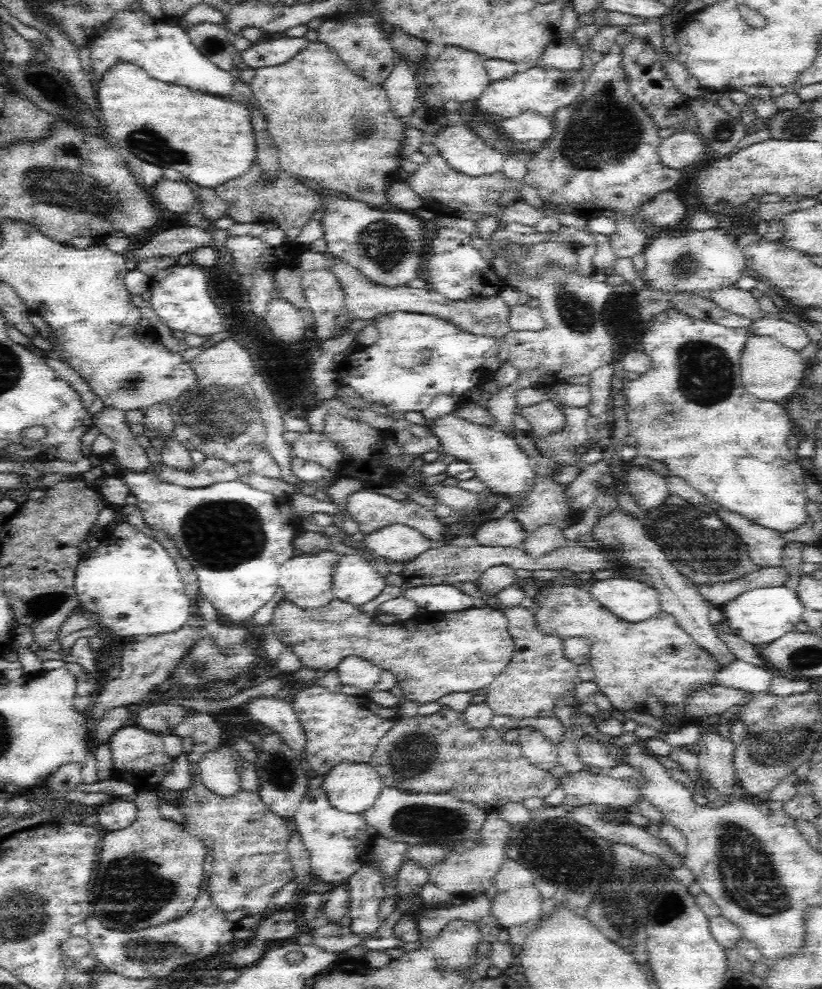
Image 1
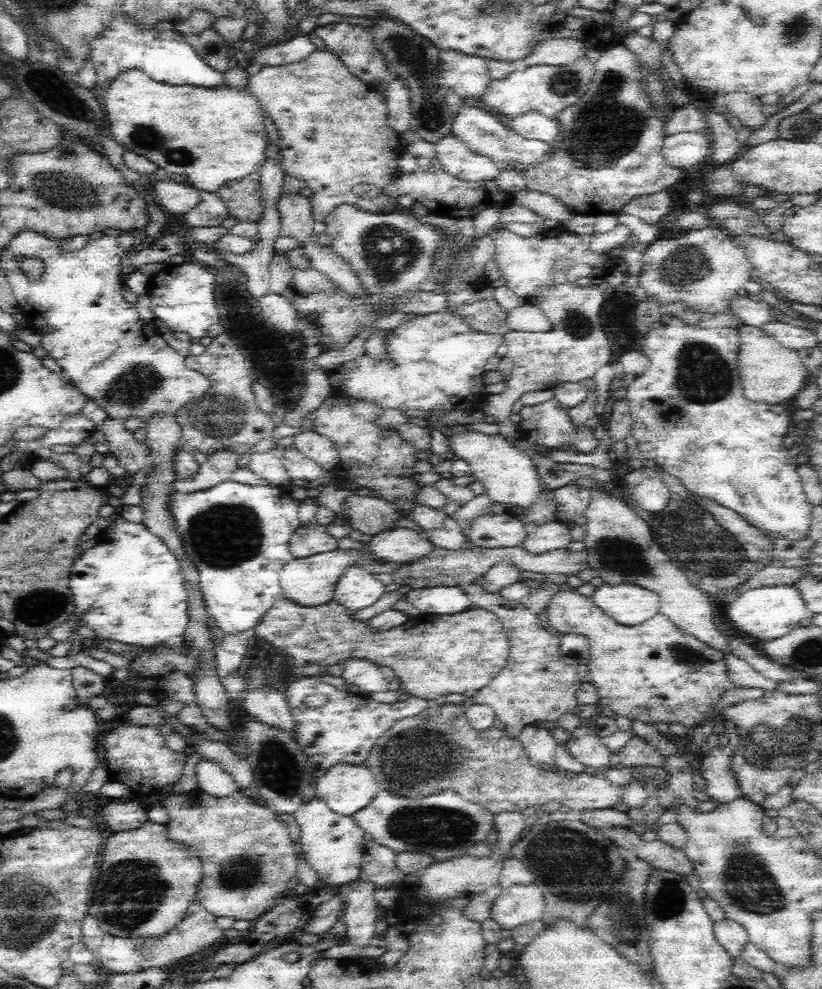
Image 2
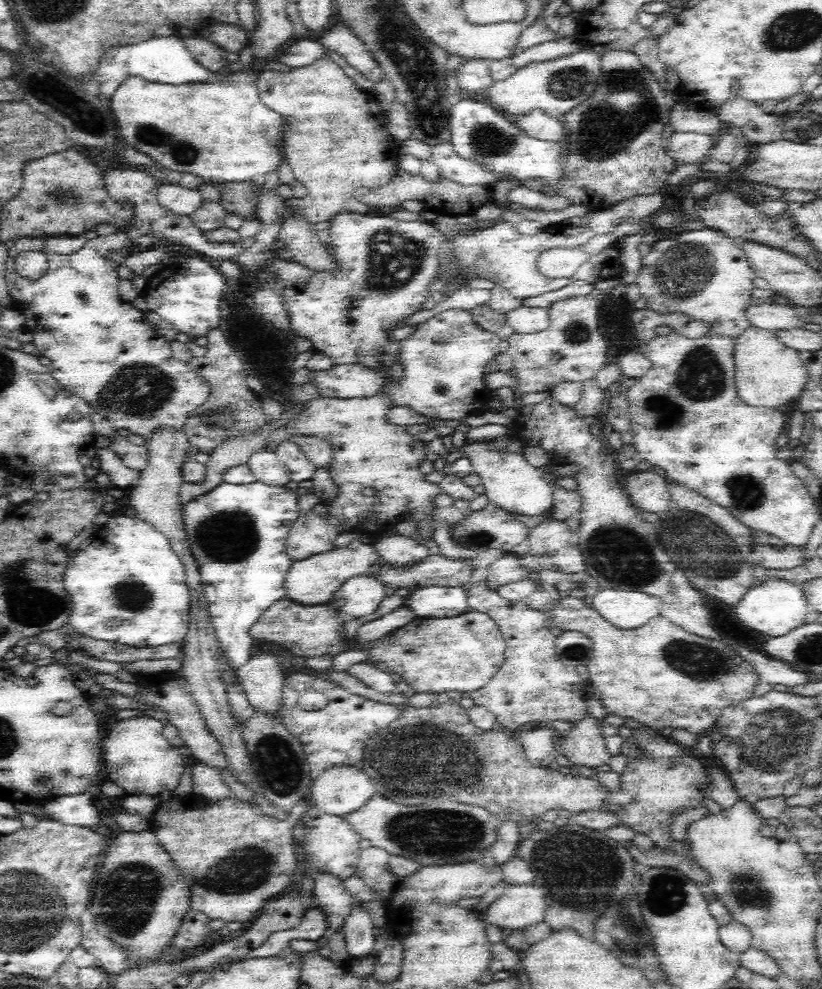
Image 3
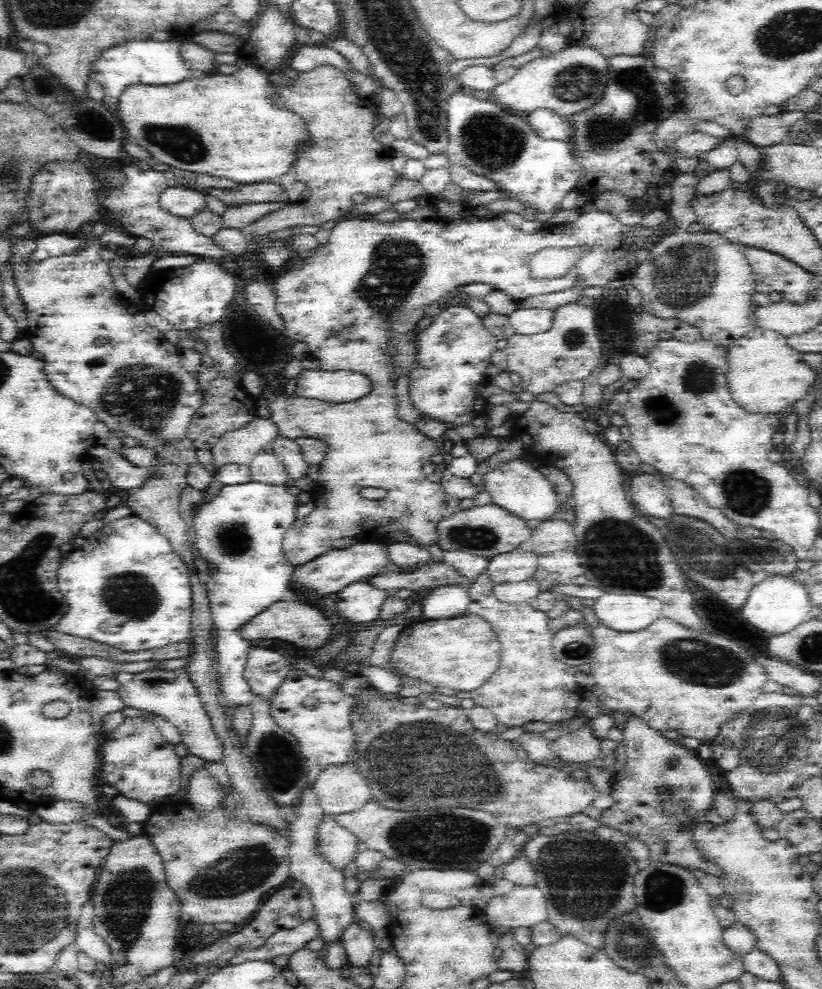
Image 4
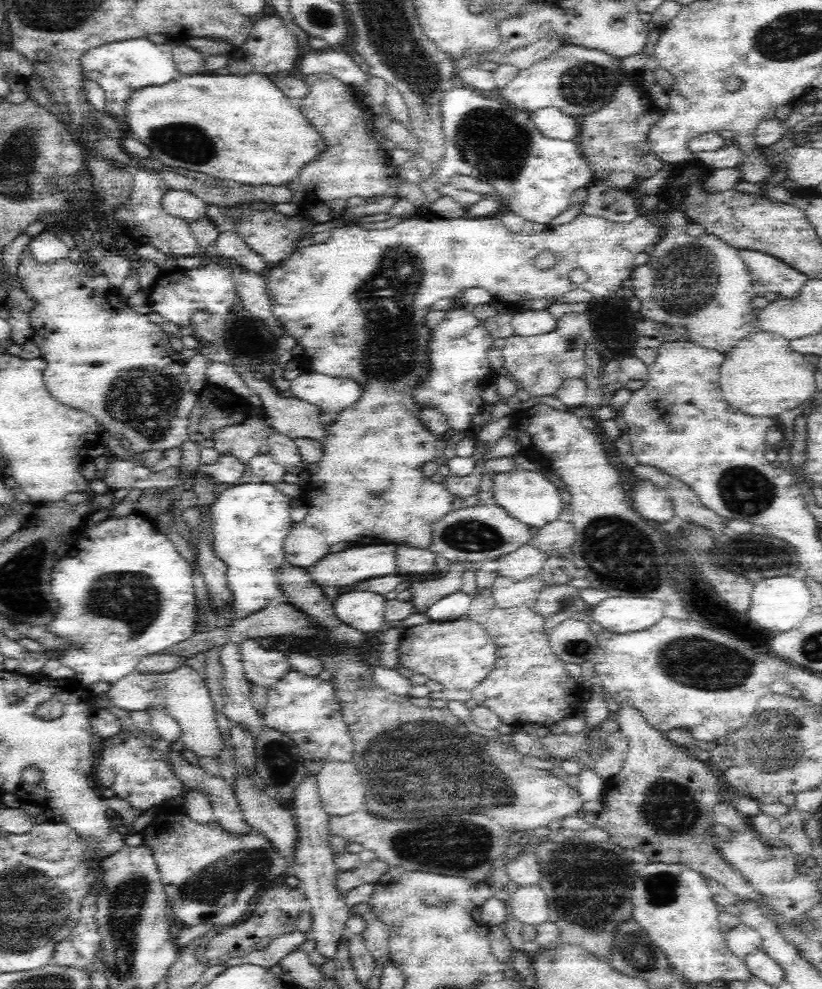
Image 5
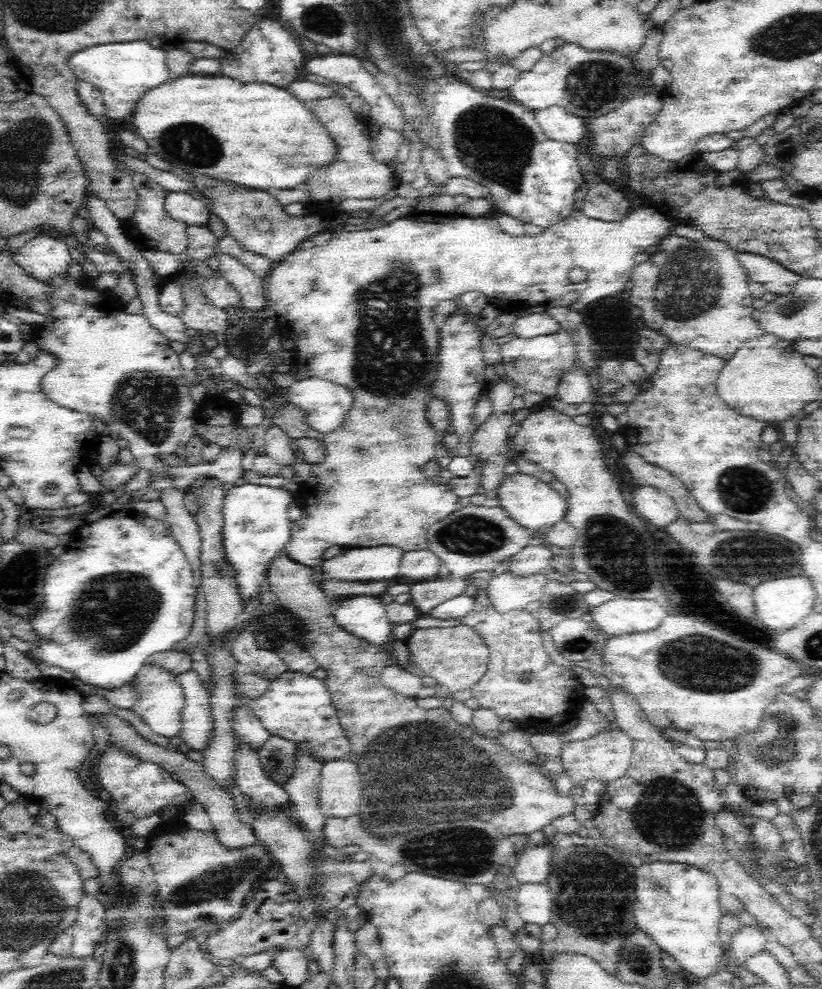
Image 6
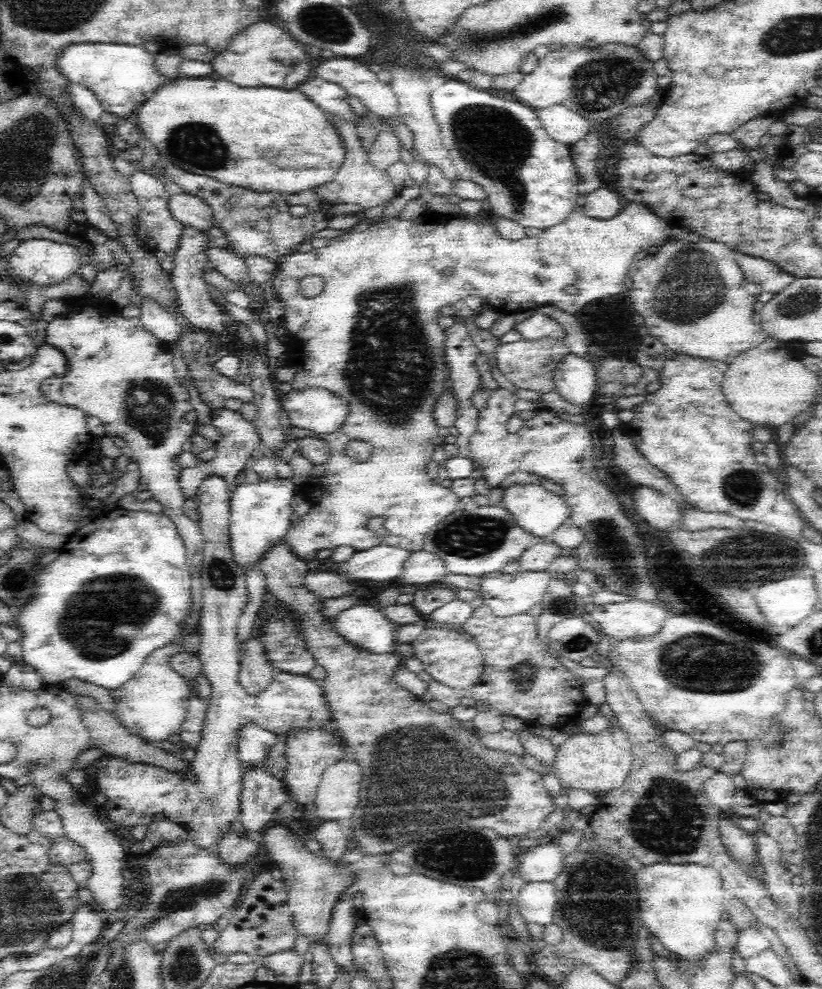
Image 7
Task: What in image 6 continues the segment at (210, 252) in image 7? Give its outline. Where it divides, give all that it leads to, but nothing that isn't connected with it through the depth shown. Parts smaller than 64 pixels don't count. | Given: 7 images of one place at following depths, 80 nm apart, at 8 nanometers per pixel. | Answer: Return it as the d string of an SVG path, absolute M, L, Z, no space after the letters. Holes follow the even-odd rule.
M216 251L214 257L218 261L218 272L239 292L242 307L260 310L266 306L266 280L258 279L252 270L230 254Z

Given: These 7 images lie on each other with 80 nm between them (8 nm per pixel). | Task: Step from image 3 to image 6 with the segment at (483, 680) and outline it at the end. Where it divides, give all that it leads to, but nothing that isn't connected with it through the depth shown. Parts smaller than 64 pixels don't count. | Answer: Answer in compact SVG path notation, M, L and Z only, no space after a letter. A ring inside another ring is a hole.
M460 624L455 628L420 628L407 642L409 662L416 664L426 676L436 678L436 682L448 688L451 693L468 691L484 676L488 664L488 646L472 628Z

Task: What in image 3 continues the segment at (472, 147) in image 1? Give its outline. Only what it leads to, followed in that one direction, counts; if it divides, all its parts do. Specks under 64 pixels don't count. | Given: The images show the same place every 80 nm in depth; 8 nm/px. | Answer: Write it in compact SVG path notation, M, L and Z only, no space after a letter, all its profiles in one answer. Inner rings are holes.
M449 142L431 148L427 161L439 168L441 176L462 186L488 187L493 186L498 181L494 174L484 169L482 165L459 158Z

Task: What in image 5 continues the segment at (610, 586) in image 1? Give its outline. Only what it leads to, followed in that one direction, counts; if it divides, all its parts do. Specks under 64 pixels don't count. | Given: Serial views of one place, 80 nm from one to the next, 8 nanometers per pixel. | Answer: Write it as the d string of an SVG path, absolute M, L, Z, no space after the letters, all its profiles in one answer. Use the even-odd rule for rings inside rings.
M620 595L606 598L598 606L592 608L589 621L598 623L604 629L604 632L610 632L611 634L640 633L642 630L648 630L648 628L656 626L662 618L665 618L665 613L664 606L659 600Z

